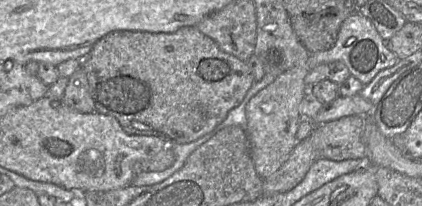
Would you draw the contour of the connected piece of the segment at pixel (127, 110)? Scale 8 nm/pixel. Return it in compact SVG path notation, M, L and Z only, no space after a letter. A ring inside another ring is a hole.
M184 26L173 33L113 31L100 38L89 53L79 59L81 59L80 63L87 75L95 112L115 117L122 129L129 135L158 136L165 141L178 144L193 142L213 131L226 118L228 112L242 102L246 93L255 82L247 62L224 52L211 38L202 34L194 26Z

